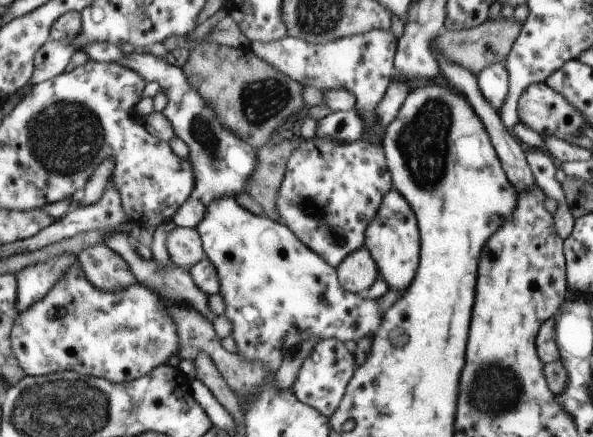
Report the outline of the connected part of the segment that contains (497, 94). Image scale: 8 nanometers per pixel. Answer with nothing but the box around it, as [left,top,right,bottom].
[477,63,508,111]

